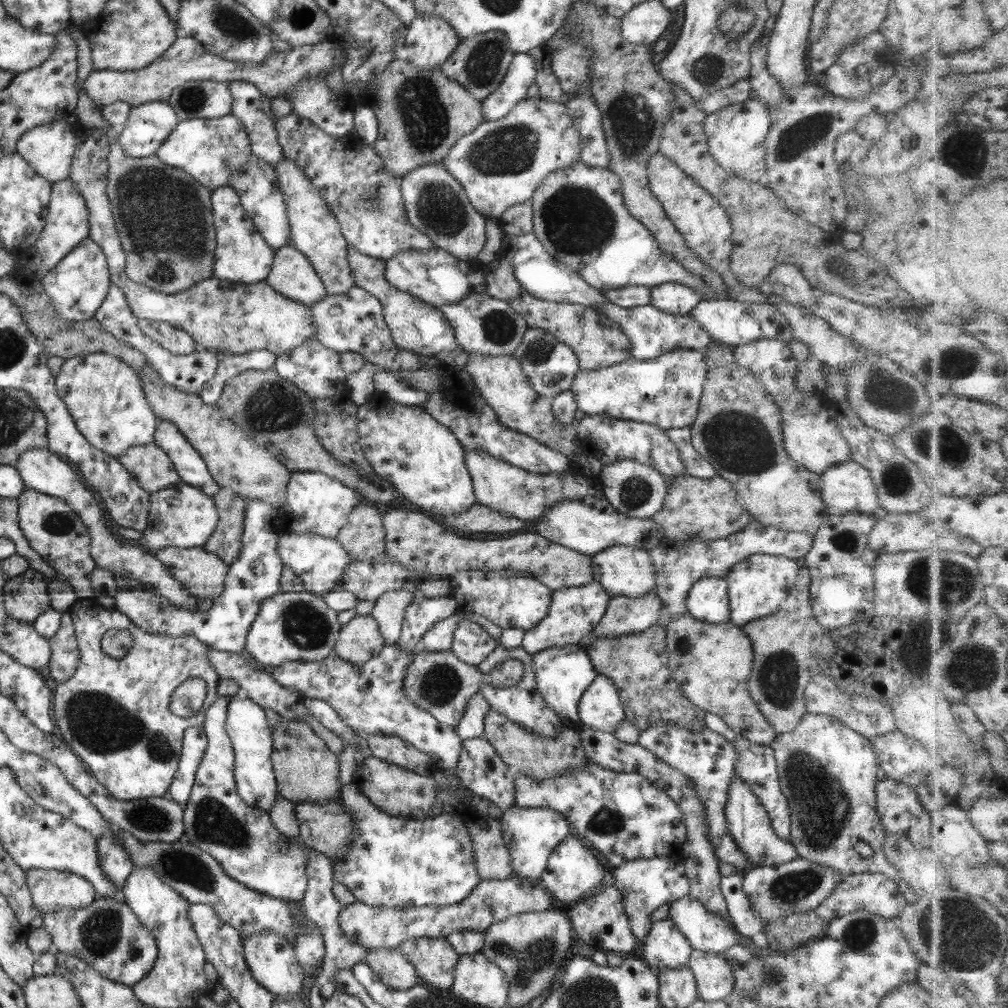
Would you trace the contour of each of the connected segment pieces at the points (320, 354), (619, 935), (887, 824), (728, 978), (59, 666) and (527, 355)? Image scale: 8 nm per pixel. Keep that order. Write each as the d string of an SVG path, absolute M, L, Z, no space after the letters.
M310 339L285 353L277 356L275 361L275 372L282 378L293 382L302 392L305 392L313 399L331 398L335 394L340 394L344 388L346 374L342 371L340 354L326 348L317 339Z
M611 878L605 883L605 887L594 896L584 898L574 904L568 914L568 918L576 930L576 934L586 944L595 946L597 950L604 952L614 951L624 954L625 957L633 956L638 952L638 942L631 931L630 920L625 914L624 903L619 890L615 887Z
M880 777L875 788L876 811L885 835L903 835L917 843L923 841L923 815L915 806L914 788L896 784L892 778Z
M693 950L688 966L694 973L699 998L705 1003L722 1000L735 988L732 967L718 953Z
M61 613L60 628L49 638L51 659L45 673L57 684L70 680L80 662L80 651L71 615Z
M529 329L513 357L520 362L532 388L545 397L554 398L559 392L568 390L580 371L579 361L572 347L562 344L552 334L542 329Z

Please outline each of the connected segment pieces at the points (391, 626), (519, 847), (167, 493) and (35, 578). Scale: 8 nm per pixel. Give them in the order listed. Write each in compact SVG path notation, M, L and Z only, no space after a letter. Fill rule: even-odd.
M400 589L389 590L375 600L375 606L369 615L378 621L379 631L386 644L396 644L401 635L405 610L421 599L419 593Z
M513 805L503 812L500 826L504 846L510 852L514 875L532 882L538 882L548 857L558 844L574 833L571 824L562 814L548 808L526 809Z
M181 481L172 487L151 493L149 523L142 531L141 546L145 550L158 552L161 548L198 548L203 547L206 541L214 534L218 524L219 514L215 500L198 488Z
M32 567L25 571L5 584L5 608L12 618L33 624L43 612L51 608L50 595L46 586L47 581L40 572Z

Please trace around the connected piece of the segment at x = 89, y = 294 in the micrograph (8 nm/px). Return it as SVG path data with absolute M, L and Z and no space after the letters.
M90 237L80 241L54 270L40 278L46 295L50 297L56 313L65 320L82 321L93 319L109 292L111 278L106 255Z

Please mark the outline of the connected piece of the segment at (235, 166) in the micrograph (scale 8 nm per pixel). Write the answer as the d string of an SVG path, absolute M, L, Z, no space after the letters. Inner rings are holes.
M232 114L213 119L196 117L179 121L155 155L164 164L187 172L211 191L226 187L232 175L254 157L246 127Z

